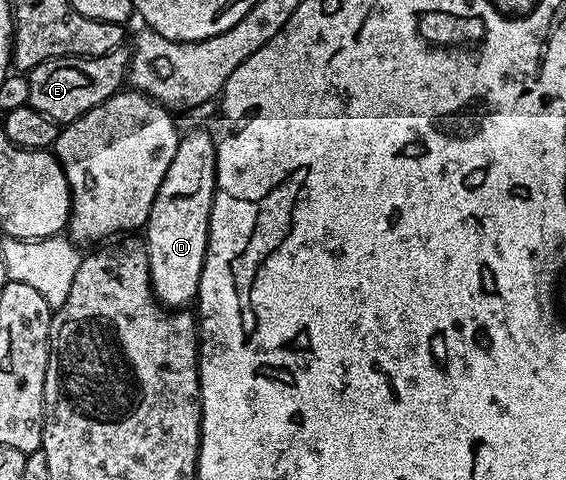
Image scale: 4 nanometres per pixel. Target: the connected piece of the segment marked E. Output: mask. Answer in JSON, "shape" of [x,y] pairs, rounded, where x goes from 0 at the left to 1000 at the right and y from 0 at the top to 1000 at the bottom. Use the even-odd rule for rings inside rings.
{"shape":[[[221,98],[189,117],[108,117],[71,129],[49,154],[51,223],[104,263],[120,260],[210,190],[224,173],[228,138],[230,108]]]}

